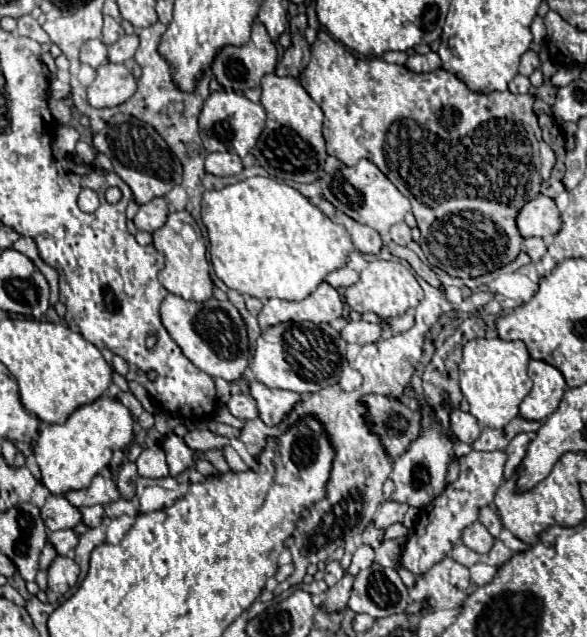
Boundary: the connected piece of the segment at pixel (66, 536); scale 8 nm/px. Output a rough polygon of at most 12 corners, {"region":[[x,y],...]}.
{"region":[[73,530],[49,534],[59,556],[67,556],[79,538]]}

